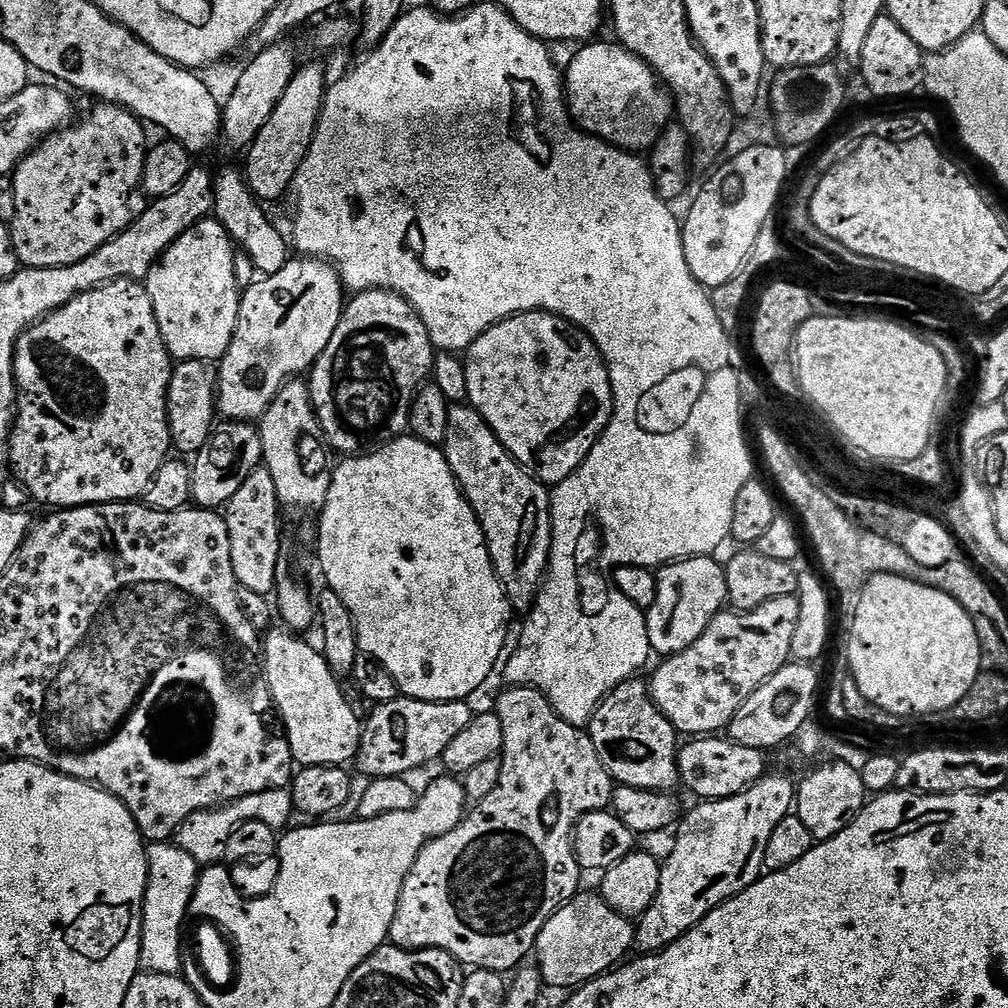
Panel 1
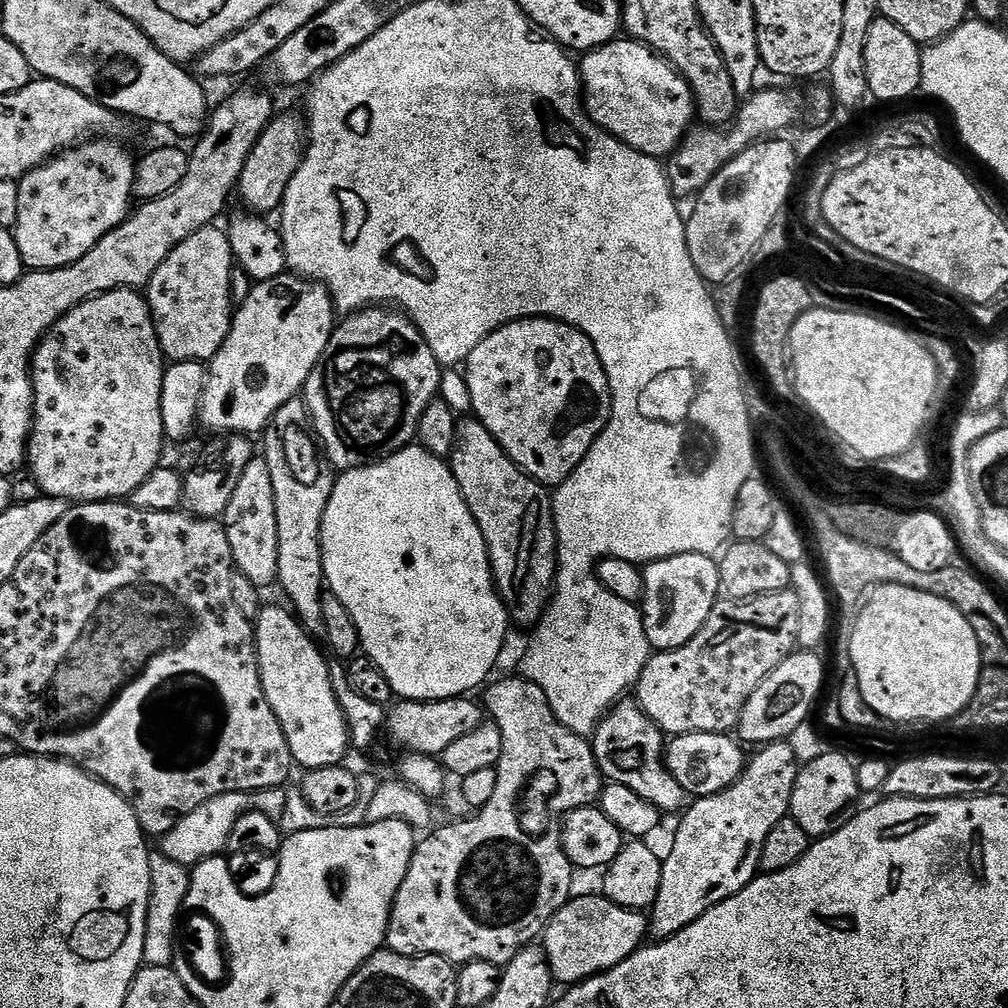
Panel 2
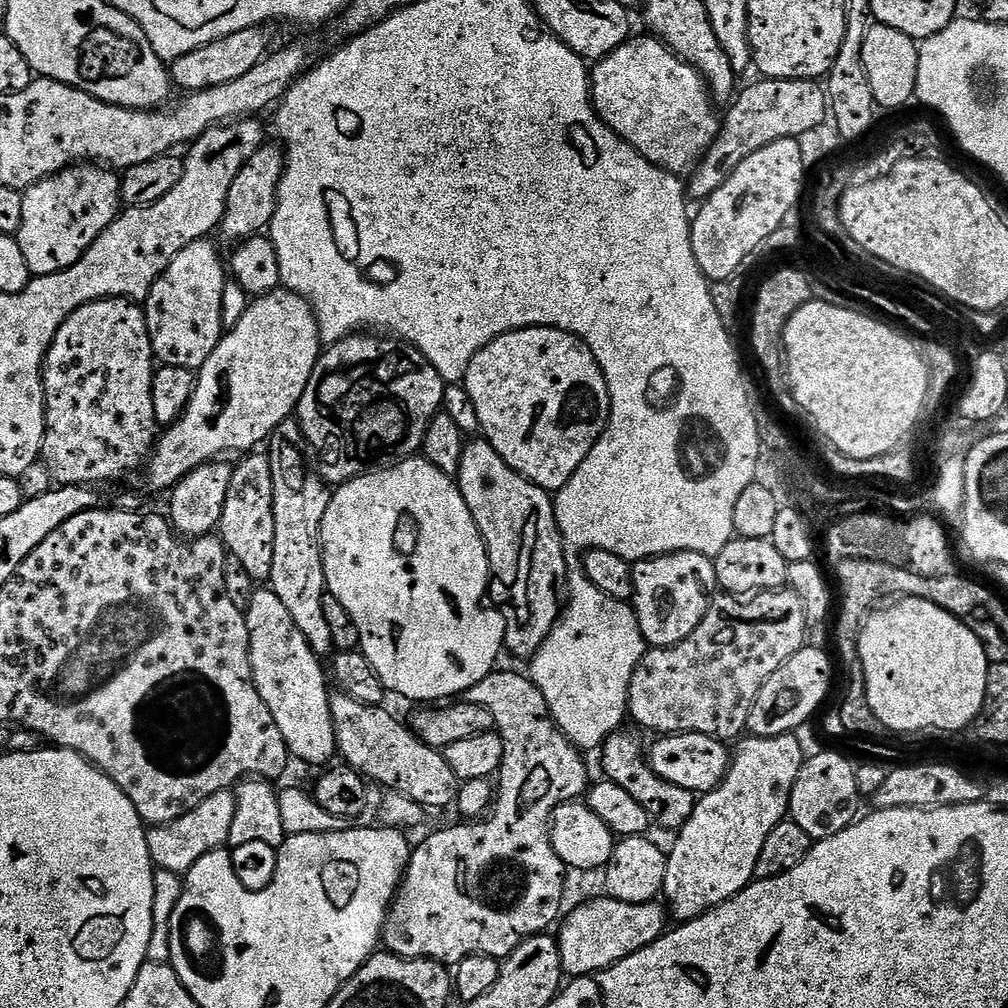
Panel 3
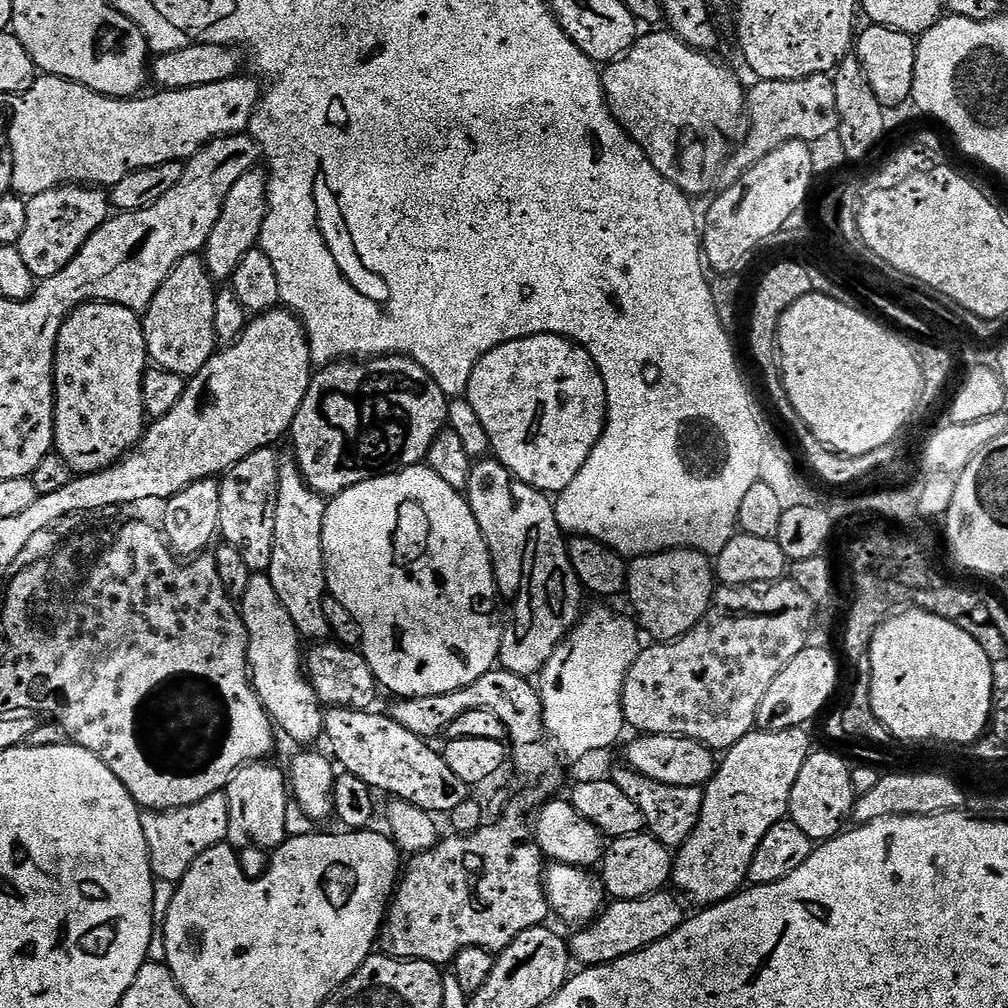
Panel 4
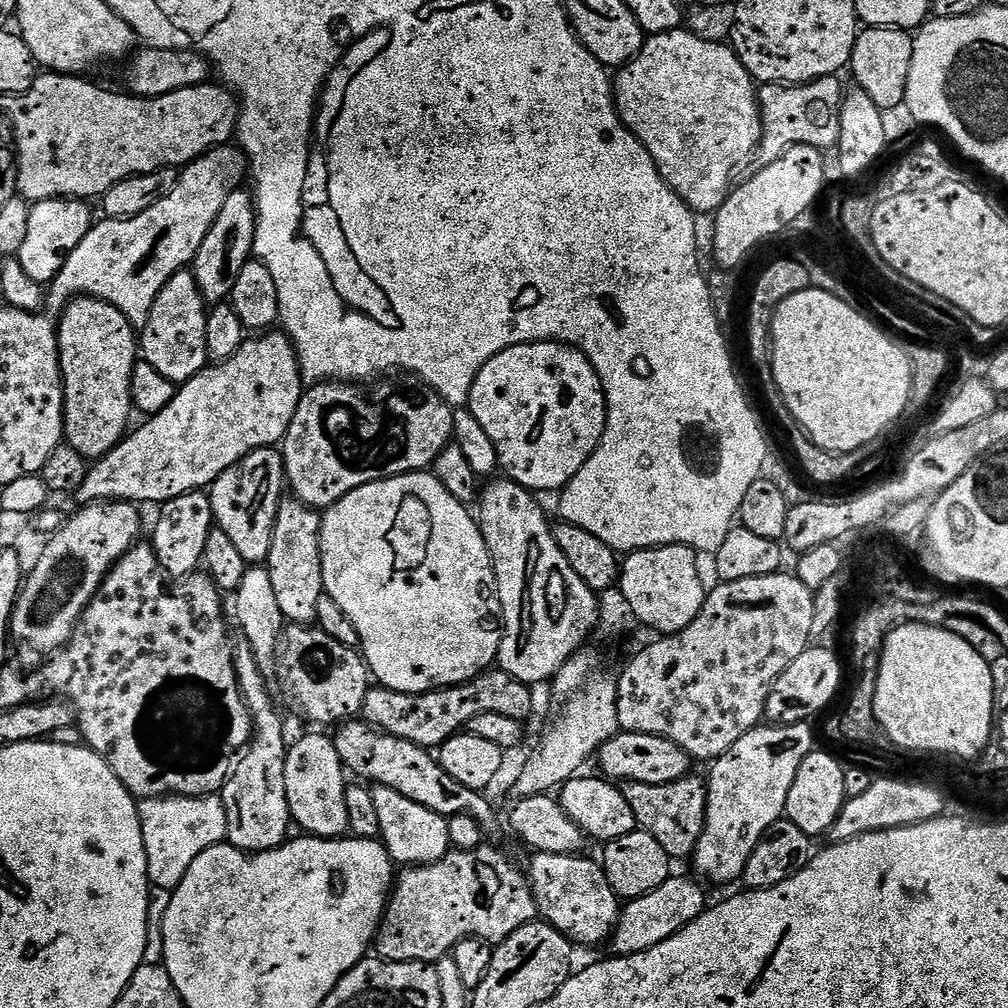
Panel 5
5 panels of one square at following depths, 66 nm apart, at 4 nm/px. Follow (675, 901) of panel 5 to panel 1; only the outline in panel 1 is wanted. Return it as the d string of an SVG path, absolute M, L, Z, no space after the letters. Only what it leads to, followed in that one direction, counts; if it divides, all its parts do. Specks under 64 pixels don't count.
M577 894L563 904L538 934L534 960L540 969L541 981L547 987L549 984L552 988L575 990L581 984L613 971L625 959L623 956L633 951L633 921L615 912L599 894L584 895Z

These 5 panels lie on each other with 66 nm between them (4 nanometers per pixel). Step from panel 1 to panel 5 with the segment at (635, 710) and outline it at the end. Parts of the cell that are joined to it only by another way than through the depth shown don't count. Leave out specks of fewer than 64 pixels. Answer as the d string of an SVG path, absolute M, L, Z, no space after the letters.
M683 783L674 784L634 784L623 785L622 791L626 802L630 802L630 810L634 810L637 825L648 832L666 850L670 858L676 856L691 857L698 846L698 838L702 838L702 830L706 822L708 806L707 787L683 788Z

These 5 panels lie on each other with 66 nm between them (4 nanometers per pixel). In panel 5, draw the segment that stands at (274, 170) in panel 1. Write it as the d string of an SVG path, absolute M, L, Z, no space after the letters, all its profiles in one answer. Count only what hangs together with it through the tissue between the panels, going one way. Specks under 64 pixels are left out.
M241 190L230 194L218 218L214 218L214 226L210 226L210 234L198 246L198 254L192 259L190 270L198 282L198 290L204 303L213 306L223 304L231 297L234 282L238 282L238 273L248 260L253 259L254 238L256 237L256 202L251 191Z

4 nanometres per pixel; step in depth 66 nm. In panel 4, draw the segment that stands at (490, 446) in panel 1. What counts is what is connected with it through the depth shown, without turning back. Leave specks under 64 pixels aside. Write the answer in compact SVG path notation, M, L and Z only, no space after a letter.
M495 458L473 463L466 499L492 555L499 595L512 611L512 628L502 632L499 663L505 672L535 677L582 615L580 580L572 569L553 501L534 486L523 484Z

